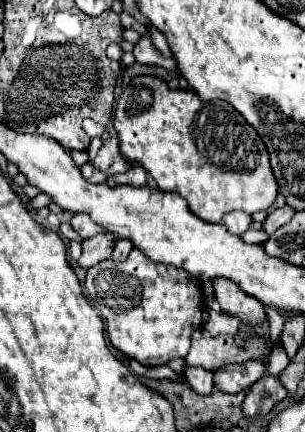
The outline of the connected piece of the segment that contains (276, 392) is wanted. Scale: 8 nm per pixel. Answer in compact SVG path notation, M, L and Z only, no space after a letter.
M264 374L246 394L244 398L244 414L246 416L266 416L280 400L286 398L286 390L276 376Z

